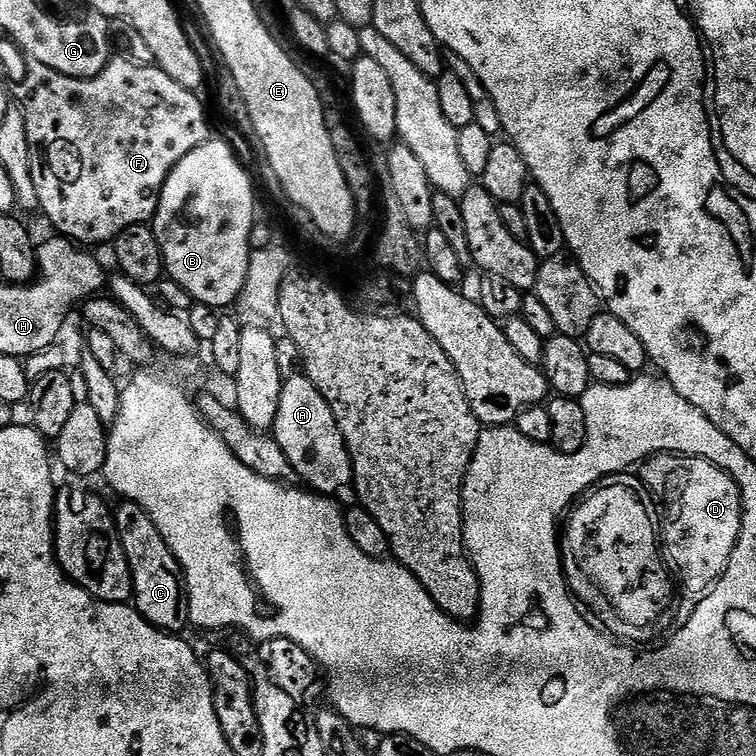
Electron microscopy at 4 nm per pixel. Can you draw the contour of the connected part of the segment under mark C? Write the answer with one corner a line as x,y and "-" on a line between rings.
124,502
121,505
120,509
115,509
114,519
122,554
126,554
128,569
132,575
134,607
146,622
150,622
160,631
183,633
183,628
187,629
190,621
188,587
182,566
178,558
174,558
170,546
166,546
166,538
158,534
158,526
154,526
150,514
146,514
142,506
131,502

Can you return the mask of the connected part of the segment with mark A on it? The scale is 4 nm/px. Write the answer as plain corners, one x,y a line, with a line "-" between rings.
301,374
284,381
278,402
274,438
286,454
297,477
305,480
307,487
316,494
336,494
353,483
352,459
338,430
338,422
322,394

